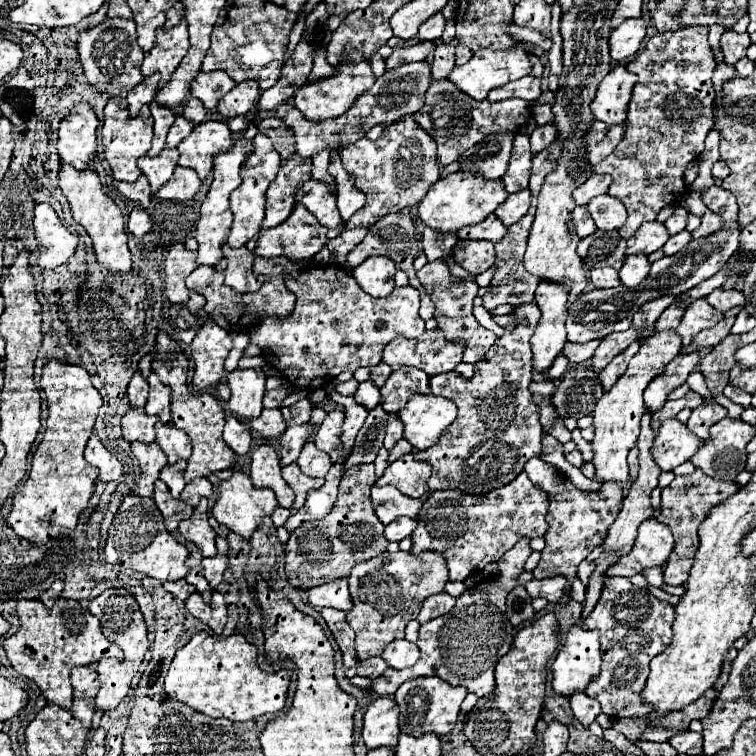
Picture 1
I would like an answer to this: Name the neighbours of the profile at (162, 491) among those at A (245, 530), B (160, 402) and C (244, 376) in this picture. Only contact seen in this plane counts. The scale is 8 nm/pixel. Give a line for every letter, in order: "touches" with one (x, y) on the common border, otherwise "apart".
A: apart
B: apart
C: apart

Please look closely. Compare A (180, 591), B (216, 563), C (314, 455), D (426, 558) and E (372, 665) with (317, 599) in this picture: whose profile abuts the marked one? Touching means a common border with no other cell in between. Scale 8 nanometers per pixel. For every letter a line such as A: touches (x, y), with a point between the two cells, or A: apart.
A: apart
B: apart
C: apart
D: touches (350, 596)
E: apart

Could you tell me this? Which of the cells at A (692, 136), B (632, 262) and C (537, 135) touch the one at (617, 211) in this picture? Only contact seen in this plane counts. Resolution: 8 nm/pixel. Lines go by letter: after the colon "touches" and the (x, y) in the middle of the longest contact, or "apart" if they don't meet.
A: touches (624, 207)
B: apart
C: apart

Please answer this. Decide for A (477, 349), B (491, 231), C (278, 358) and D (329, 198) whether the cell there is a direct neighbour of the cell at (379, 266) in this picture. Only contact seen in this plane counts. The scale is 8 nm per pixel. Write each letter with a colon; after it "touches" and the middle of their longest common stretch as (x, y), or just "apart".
A: apart
B: apart
C: touches (366, 292)
D: apart

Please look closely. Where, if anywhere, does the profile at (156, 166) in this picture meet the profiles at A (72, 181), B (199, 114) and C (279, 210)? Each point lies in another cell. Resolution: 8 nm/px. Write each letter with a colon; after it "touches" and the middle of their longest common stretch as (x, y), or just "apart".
A: apart
B: apart
C: apart

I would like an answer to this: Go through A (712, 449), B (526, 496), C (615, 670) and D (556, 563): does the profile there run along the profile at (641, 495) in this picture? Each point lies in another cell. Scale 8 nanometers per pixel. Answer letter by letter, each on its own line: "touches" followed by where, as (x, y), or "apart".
A: apart
B: apart
C: touches (597, 599)
D: touches (616, 516)

